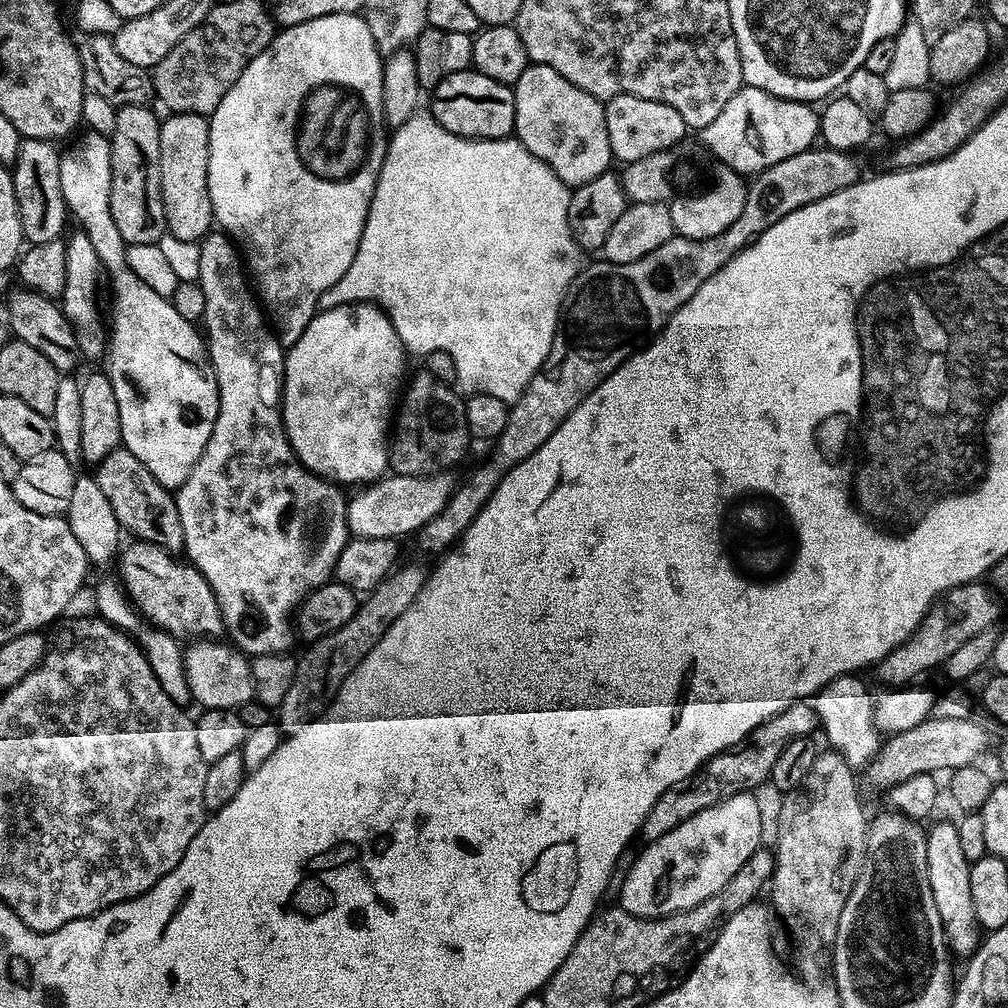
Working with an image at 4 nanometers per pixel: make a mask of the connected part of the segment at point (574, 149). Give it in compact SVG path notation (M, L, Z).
M529 63L512 93L516 111L515 139L526 146L534 158L546 162L563 184L580 188L613 167L604 104L586 94L586 90L574 86L574 82L566 82L566 78L562 78L558 70L550 70L550 66Z

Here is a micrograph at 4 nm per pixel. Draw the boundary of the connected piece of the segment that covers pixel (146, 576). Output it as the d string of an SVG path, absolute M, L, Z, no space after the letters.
M132 542L124 552L124 586L128 599L133 607L144 617L149 625L161 628L164 632L177 638L220 638L225 635L224 619L222 610L214 598L214 590L206 582L206 578L200 571L187 562L179 564L177 557L165 548L159 548L157 544Z

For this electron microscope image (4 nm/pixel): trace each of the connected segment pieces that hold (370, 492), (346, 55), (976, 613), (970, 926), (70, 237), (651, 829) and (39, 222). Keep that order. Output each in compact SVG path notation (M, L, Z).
M448 474L430 476L385 475L369 483L356 497L346 504L348 530L356 538L401 538L407 532L419 533L430 518L434 518L446 506L454 491L454 480Z
M354 12L326 14L322 18L290 24L277 31L272 43L250 61L246 70L242 70L238 82L226 90L226 98L222 98L222 102L218 102L218 110L212 112L208 129L208 189L215 223L238 245L251 283L258 293L259 303L270 317L271 327L280 337L281 344L291 346L298 342L298 338L302 338L306 326L310 326L316 317L322 294L326 294L326 290L330 290L330 286L334 286L334 282L338 282L338 278L350 270L350 262L354 262L354 254L358 254L358 242L362 238L368 207L384 166L384 156L388 153L390 132L384 118L384 60L365 17Z
M984 582L951 588L929 608L922 622L912 631L912 635L907 636L894 651L886 654L886 658L882 658L880 663L875 665L877 678L884 686L908 686L919 681L916 679L923 672L944 666L960 646L997 623L995 620L1000 616L999 602L1001 603L997 593Z
M940 820L933 828L927 829L928 837L926 838L926 858L928 859L928 873L930 874L930 890L934 894L934 906L938 906L938 914L942 918L944 934L948 941L951 951L957 957L971 957L972 953L978 947L978 941L981 939L982 932L976 922L974 914L974 901L970 899L970 870L971 863L968 863L965 855L961 851L961 843L958 842L959 830L955 823L948 820Z
M79 230L69 231L66 236L66 286L58 298L58 303L72 333L76 336L76 347L79 355L88 360L96 360L100 355L105 355L110 344L110 336L106 331L106 324L100 321L100 300L96 291L100 288L102 269L100 259L94 250L94 245L85 232Z
M797 702L786 706L774 718L762 722L744 740L744 743L736 745L735 748L728 748L717 756L711 756L689 780L683 784L666 790L658 802L646 814L638 833L639 839L644 842L651 842L662 838L662 834L670 834L674 826L678 826L686 818L730 798L734 794L752 792L759 784L767 785L772 775L774 762L778 762L778 754L790 746L799 736L811 737L812 731L818 728L818 717L815 707L808 702Z
M21 139L14 167L11 169L18 214L24 239L28 244L58 240L66 232L64 219L67 221L70 213L62 198L62 182L58 182L60 152L56 147L51 140Z

